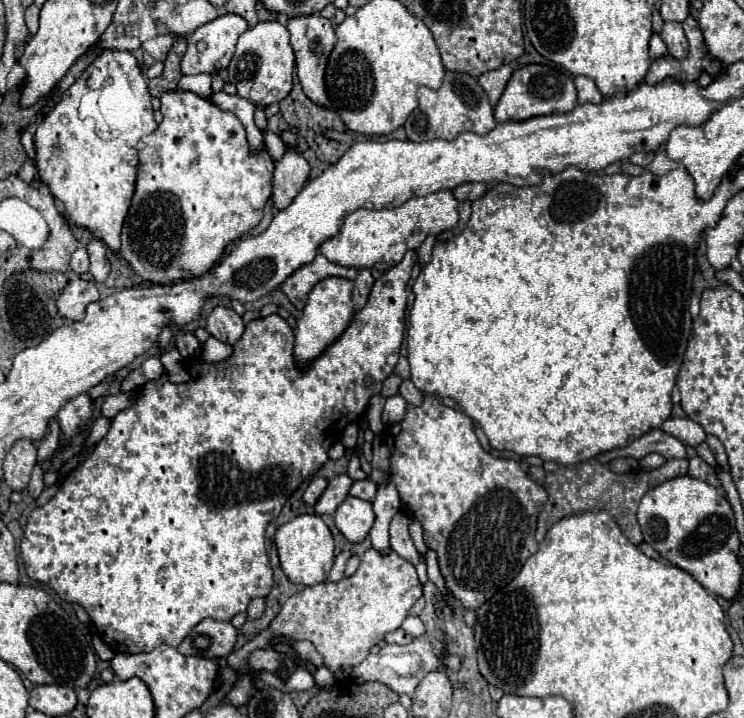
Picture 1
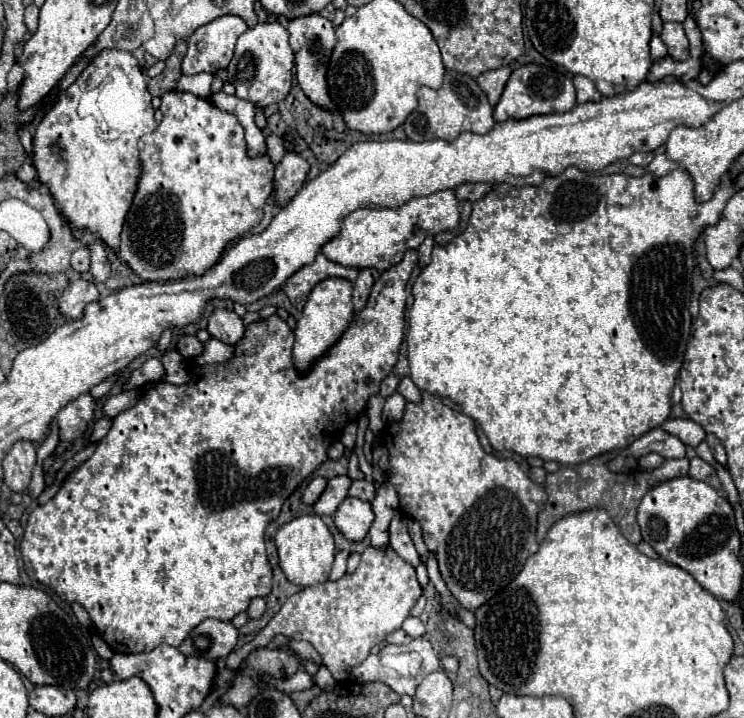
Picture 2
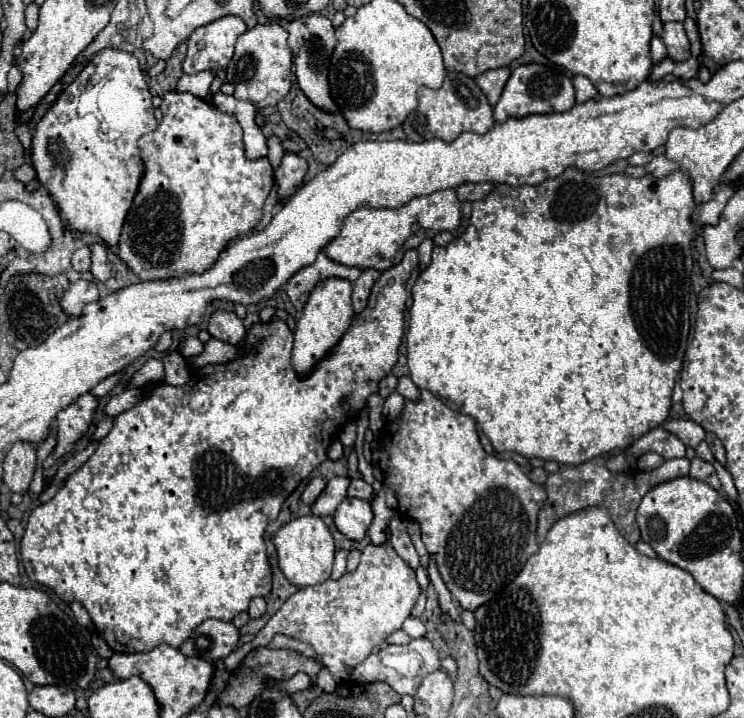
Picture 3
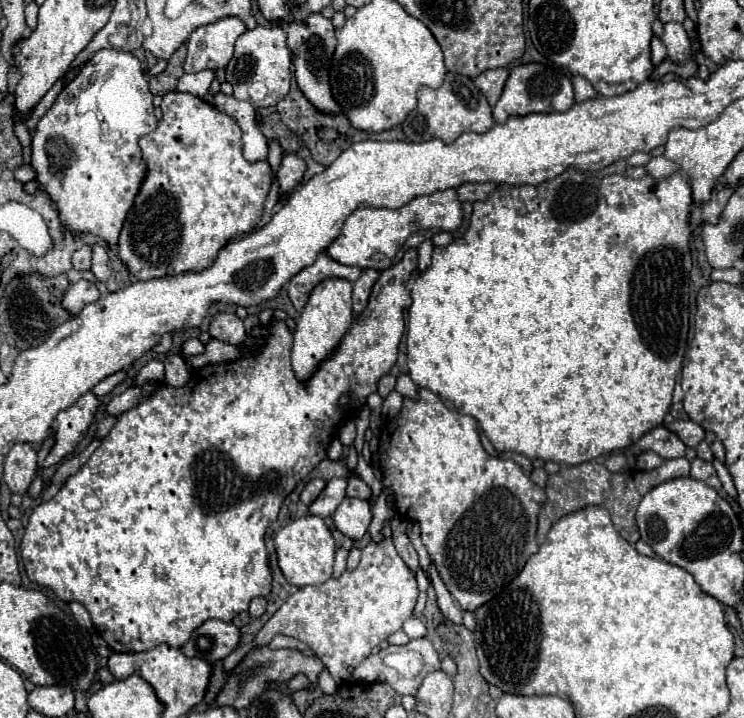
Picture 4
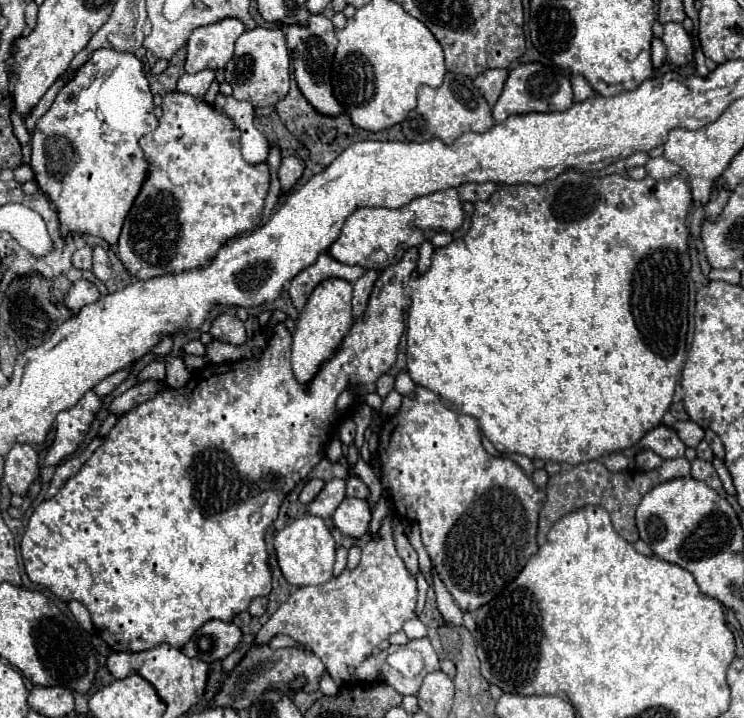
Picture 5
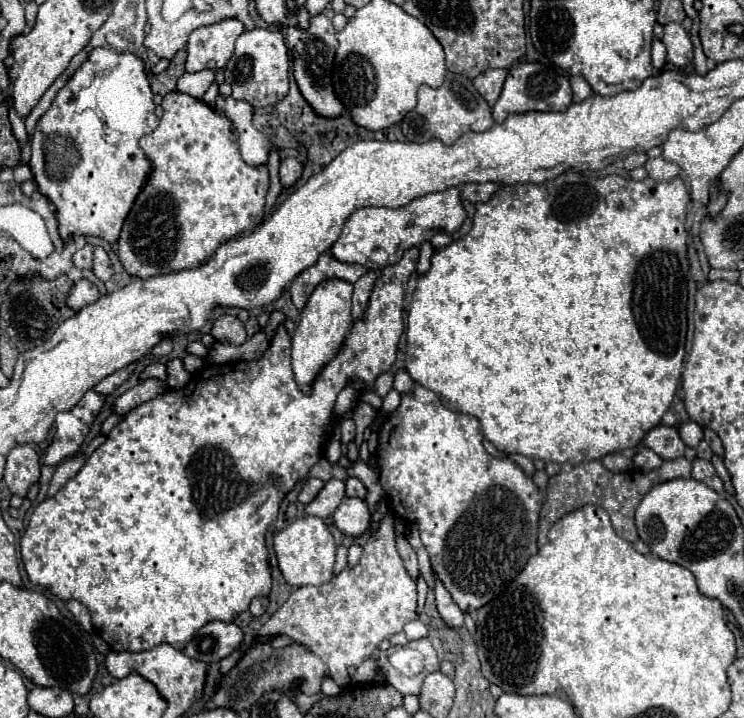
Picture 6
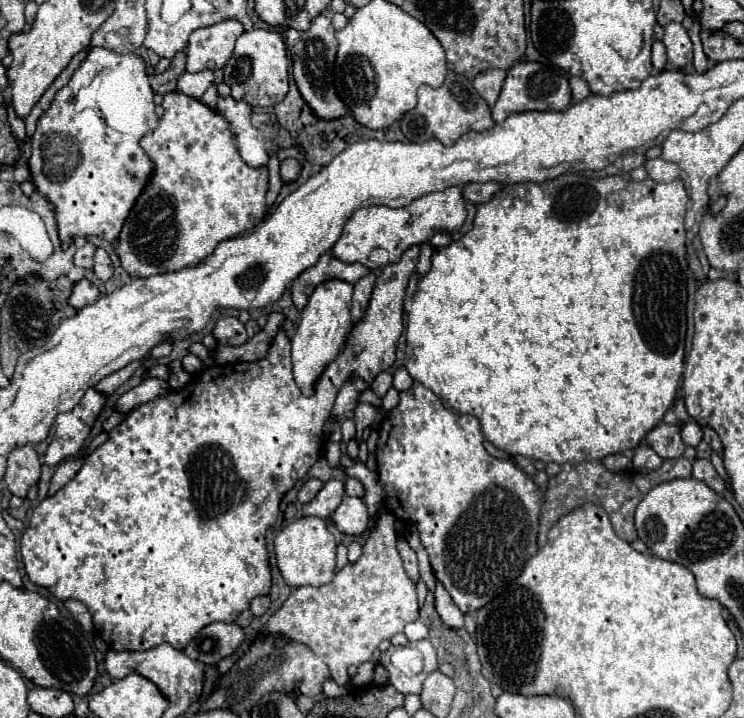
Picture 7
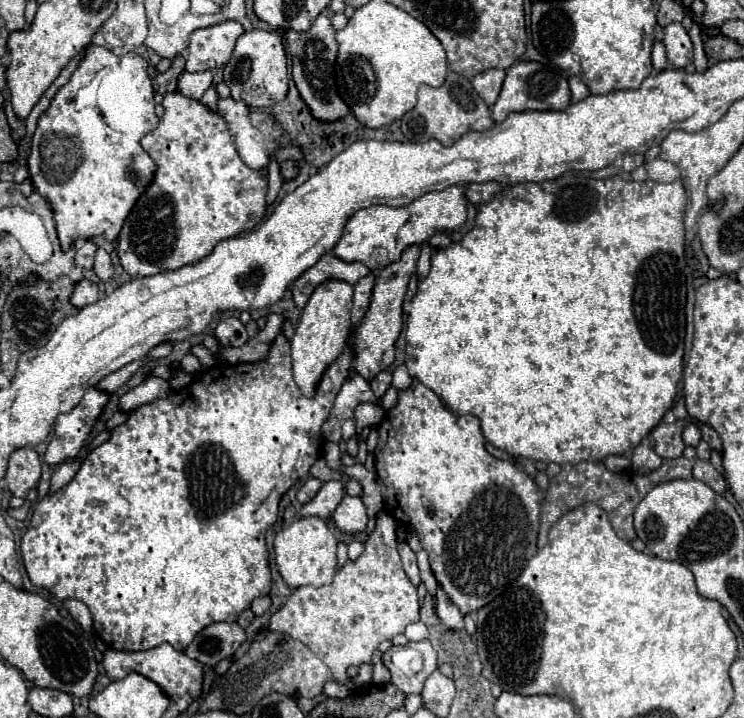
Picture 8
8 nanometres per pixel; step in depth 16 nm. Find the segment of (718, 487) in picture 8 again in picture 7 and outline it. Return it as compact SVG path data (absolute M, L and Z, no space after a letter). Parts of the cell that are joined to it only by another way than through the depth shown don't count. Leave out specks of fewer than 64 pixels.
M696 460L694 462L694 470L692 470L692 476L704 484L708 484L714 492L722 494L726 490L726 484L724 480L718 476L718 472L714 470L714 466L708 462L708 460Z

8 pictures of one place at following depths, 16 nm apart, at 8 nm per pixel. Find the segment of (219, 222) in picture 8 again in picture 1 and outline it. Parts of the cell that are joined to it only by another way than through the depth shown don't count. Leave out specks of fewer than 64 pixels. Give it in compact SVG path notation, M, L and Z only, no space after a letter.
M166 92L160 96L162 100L162 116L164 120L160 122L160 126L144 136L138 142L138 182L136 182L136 194L132 198L132 206L128 210L126 222L124 222L124 230L122 230L122 246L120 246L120 256L132 266L132 270L142 278L142 280L178 280L180 276L202 276L204 272L208 272L216 260L220 260L220 256L224 254L224 248L228 246L228 242L248 234L260 220L262 220L262 210L266 200L272 194L272 174L274 174L274 162L268 156L268 152L260 152L256 156L248 156L248 142L246 142L246 132L244 126L240 124L240 120L236 120L236 116L232 116L230 112L224 112L220 108L216 108L216 104L212 104L212 100L208 98L200 98L192 92Z

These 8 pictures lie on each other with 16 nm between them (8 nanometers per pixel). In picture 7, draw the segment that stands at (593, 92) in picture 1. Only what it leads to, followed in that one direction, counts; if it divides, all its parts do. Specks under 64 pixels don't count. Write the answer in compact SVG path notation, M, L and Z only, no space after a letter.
M572 76L570 78L570 90L572 90L572 102L580 102L586 96L590 96L588 84L584 84L584 80L580 80L578 76Z

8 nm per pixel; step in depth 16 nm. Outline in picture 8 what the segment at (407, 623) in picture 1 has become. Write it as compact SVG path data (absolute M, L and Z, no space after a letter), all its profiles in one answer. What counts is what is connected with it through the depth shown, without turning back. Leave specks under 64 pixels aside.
M416 622L416 624L410 624L404 634L410 642L420 642L420 640L428 638L428 628L422 622Z

